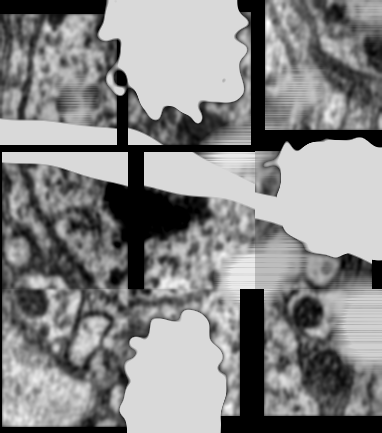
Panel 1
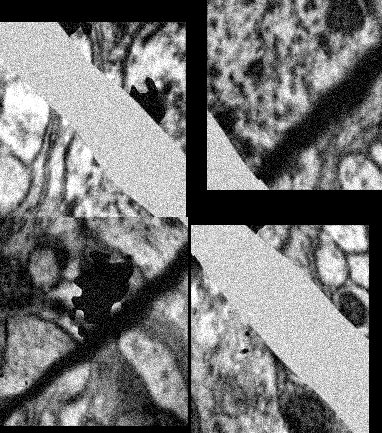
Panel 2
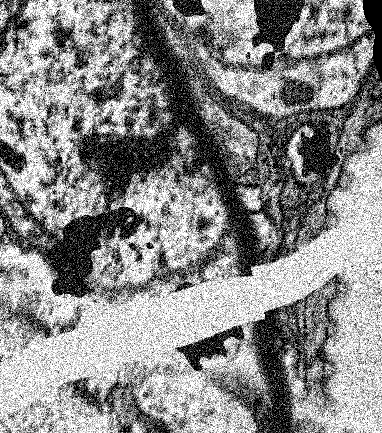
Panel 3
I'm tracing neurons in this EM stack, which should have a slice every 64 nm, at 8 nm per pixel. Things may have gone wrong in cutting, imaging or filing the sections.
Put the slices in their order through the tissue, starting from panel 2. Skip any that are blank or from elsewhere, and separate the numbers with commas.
2, 1, 3

